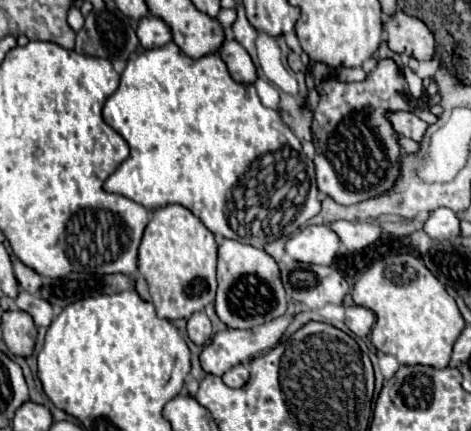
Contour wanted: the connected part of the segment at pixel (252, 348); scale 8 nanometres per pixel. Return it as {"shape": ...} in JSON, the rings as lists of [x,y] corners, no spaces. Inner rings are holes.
{"shape":[[[280,316],[280,318],[272,320],[272,322],[266,322],[262,326],[254,326],[250,330],[232,330],[232,328],[226,328],[224,332],[218,332],[212,338],[212,342],[208,346],[204,346],[204,350],[200,354],[200,364],[202,364],[204,372],[222,376],[226,370],[230,370],[232,366],[240,364],[242,360],[248,360],[254,354],[260,354],[264,350],[274,348],[280,342],[280,338],[286,332],[286,328],[290,326],[290,322],[292,322],[292,316]]]}

